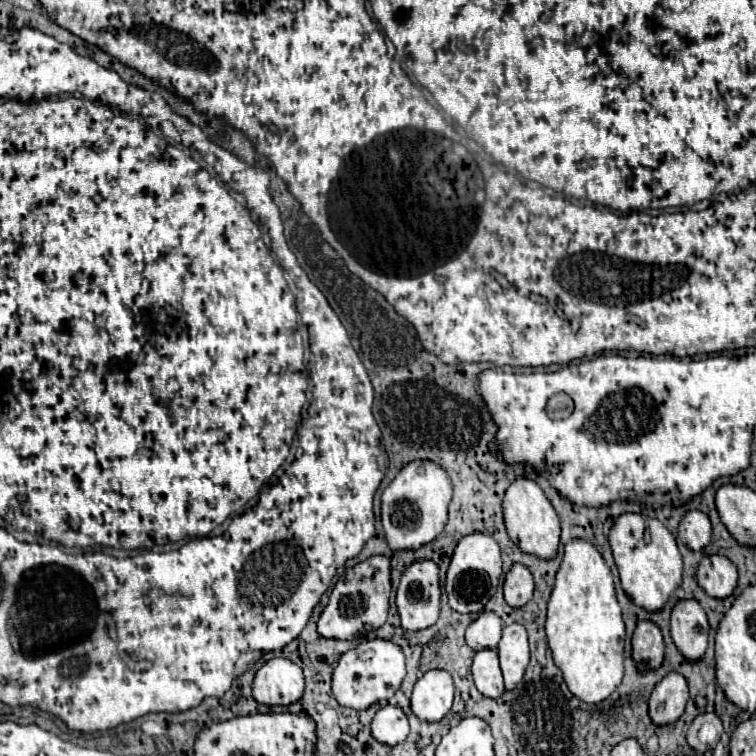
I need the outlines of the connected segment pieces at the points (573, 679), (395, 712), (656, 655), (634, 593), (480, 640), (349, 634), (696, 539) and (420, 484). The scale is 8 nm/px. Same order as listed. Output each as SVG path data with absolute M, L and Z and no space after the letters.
M571 539L565 545L565 555L547 603L545 629L553 661L577 699L595 705L619 687L625 669L625 623L615 595L613 573L605 565L603 555L587 539Z
M385 705L375 713L371 723L371 733L377 741L385 745L397 745L405 741L409 735L407 715L399 705Z
M639 621L633 633L633 659L645 669L663 663L663 635L653 621Z
M623 513L613 519L609 543L625 593L637 605L649 611L661 609L667 603L669 595L675 591L675 587L681 583L683 571L681 553L677 549L673 533L659 519L651 519L641 513Z
M483 611L479 613L479 617L467 627L465 633L465 641L471 649L479 651L479 649L495 649L499 639L501 639L501 631L503 631L503 621L497 613L493 611Z
M373 555L357 563L347 575L339 577L337 585L331 591L329 603L321 613L317 631L323 637L335 639L355 639L369 631L379 629L387 621L389 611L389 593L391 593L391 563L385 555Z
M699 509L687 511L685 517L679 523L679 533L677 535L689 549L693 549L693 551L703 549L711 541L709 517Z
M421 459L407 463L381 495L381 521L391 549L417 549L421 547L421 543L433 541L447 523L447 507L451 499L453 499L453 485L447 471L441 465Z

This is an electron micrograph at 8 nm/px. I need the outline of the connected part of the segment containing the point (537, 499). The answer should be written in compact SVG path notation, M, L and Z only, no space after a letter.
M517 477L505 491L503 497L503 517L505 517L505 527L511 537L511 541L525 553L551 559L557 553L559 547L559 517L557 511L551 507L549 499L545 497L543 489L525 477Z

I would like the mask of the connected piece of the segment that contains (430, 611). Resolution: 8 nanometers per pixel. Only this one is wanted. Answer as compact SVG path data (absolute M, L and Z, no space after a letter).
M431 559L413 561L401 577L397 589L397 611L407 631L431 627L439 619L441 585L439 565Z

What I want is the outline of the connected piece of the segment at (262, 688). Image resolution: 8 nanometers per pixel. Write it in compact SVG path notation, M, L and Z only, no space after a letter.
M285 657L269 659L253 681L253 697L265 705L291 705L303 695L303 669Z

